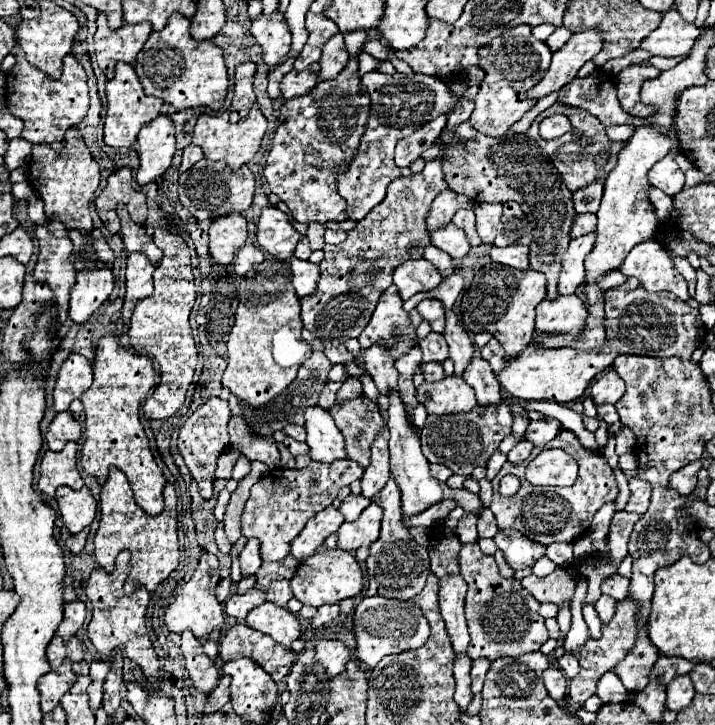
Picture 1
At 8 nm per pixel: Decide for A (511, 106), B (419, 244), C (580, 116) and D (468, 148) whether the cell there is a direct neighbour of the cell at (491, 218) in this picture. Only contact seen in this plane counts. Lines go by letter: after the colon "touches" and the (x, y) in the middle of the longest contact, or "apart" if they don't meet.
A: apart
B: apart
C: apart
D: touches (486, 202)

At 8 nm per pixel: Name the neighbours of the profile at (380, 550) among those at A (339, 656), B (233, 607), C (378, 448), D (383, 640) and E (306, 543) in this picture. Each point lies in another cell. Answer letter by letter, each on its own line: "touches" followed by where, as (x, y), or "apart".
A: apart
B: apart
C: touches (381, 488)
D: touches (389, 598)
E: apart

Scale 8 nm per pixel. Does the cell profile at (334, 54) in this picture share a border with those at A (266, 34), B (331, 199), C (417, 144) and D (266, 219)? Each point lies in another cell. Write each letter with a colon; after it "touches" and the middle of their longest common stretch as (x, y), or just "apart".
A: apart
B: touches (342, 69)
C: apart
D: apart

